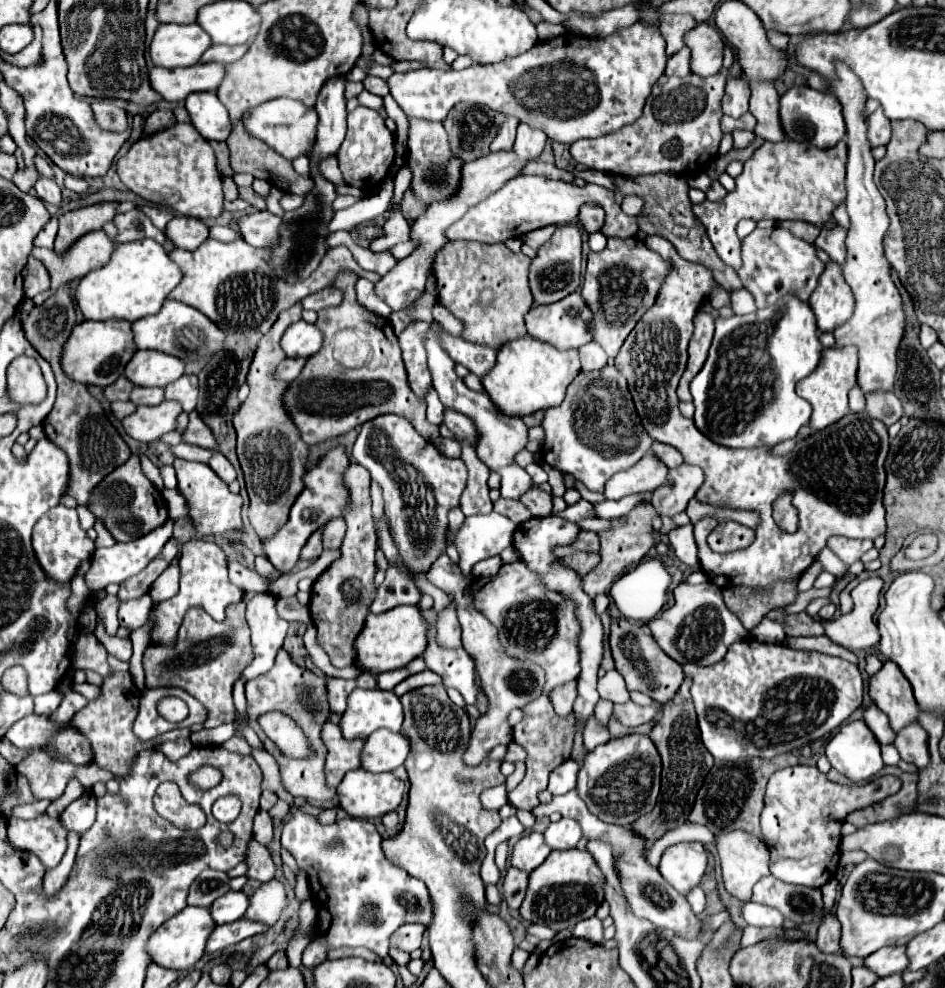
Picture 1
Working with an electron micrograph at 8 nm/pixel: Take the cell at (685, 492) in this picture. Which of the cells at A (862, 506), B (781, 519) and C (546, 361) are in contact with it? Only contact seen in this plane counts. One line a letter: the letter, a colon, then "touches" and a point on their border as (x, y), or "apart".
A: touches (704, 474)
B: apart
C: apart

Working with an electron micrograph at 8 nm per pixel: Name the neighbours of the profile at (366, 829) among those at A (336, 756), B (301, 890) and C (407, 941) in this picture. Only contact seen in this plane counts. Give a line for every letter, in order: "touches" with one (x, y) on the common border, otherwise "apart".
A: apart
B: touches (307, 881)
C: touches (404, 924)

